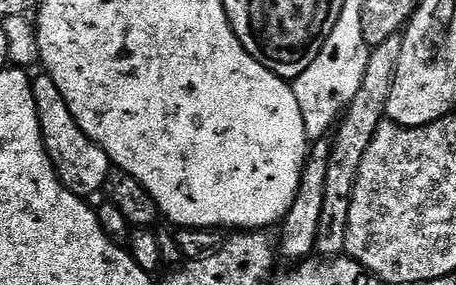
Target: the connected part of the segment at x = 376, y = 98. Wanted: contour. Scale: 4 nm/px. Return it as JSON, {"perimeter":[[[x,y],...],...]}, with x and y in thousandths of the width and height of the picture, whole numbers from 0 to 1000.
{"perimeter":[[[871,112],[853,126],[840,151],[825,158],[811,182],[807,228],[798,249],[787,319],[779,347],[759,379],[750,425],[737,449],[730,498],[724,505],[724,537],[717,593],[713,698],[765,702],[774,684],[776,649],[783,639],[787,582],[814,509],[822,460],[846,414],[846,375],[855,347],[855,305],[862,298],[862,270],[871,249],[875,193],[882,189],[882,137],[886,119]]]}

